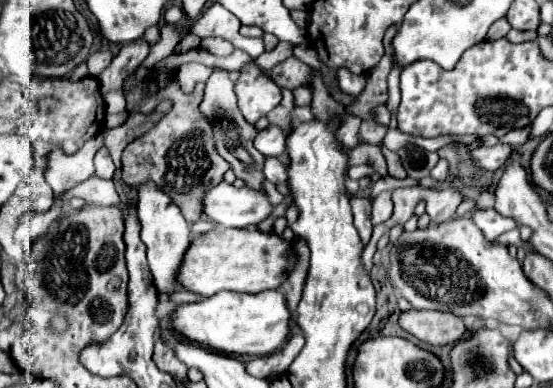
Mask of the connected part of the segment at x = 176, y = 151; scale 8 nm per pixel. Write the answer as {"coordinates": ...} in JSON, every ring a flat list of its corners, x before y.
{"coordinates":[[125,79,123,91,127,97,127,113,133,111,153,111,161,99,171,99,173,109,157,123,155,129,147,131,143,137,131,141,121,155,121,165,123,165,123,181,131,187,139,187,145,179,151,179,157,183,159,189,167,191,177,207,181,209,183,217,193,223,199,221,201,217,201,201,203,195,215,187,221,179,223,173,229,169,229,163,217,153,215,149,215,139,213,139,213,125,201,115,199,105,203,99,203,83,197,83,191,93,183,93,181,85,177,79,173,79,167,87,159,89,157,93,145,93,143,83,133,79]]}

